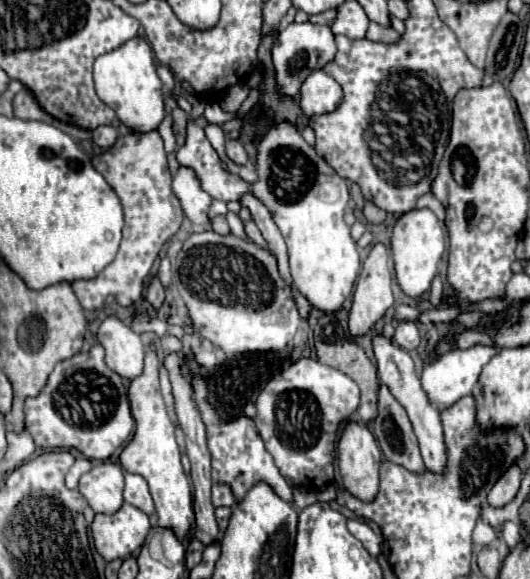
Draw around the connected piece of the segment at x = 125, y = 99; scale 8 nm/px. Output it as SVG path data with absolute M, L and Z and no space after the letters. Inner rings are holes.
M141 37L127 41L125 45L113 49L95 59L95 89L99 99L109 105L121 123L125 123L131 131L147 133L159 127L163 121L163 97L161 97L161 81L155 73L153 51L149 43Z

